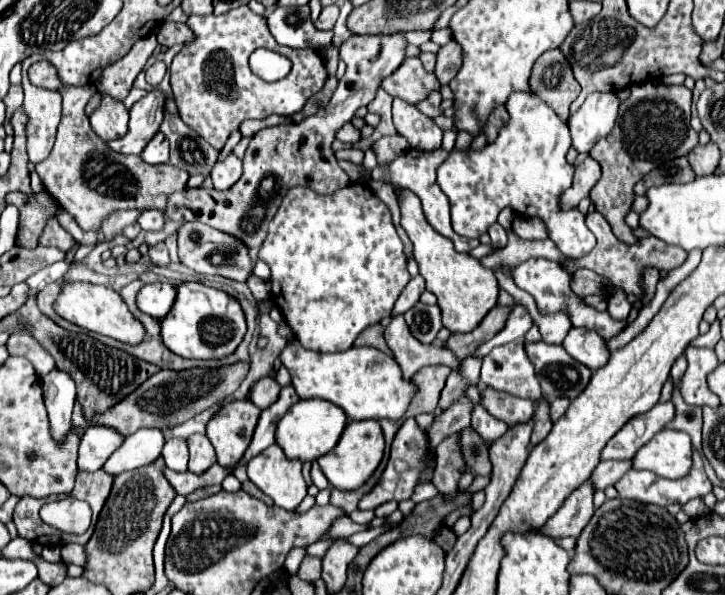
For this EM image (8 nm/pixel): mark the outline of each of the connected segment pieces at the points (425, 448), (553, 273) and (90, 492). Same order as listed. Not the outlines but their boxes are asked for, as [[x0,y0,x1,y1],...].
[[359,418,433,510],[511,258,625,340],[69,470,113,524]]

